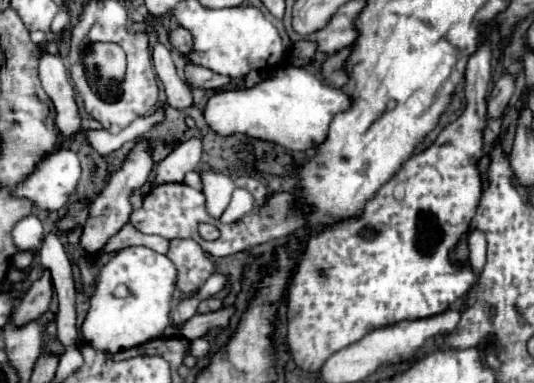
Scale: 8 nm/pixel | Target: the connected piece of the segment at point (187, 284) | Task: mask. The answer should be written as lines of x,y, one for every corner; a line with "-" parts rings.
172,239
166,257
178,267
178,289
186,295
198,293
204,281
216,271
212,259
192,239

